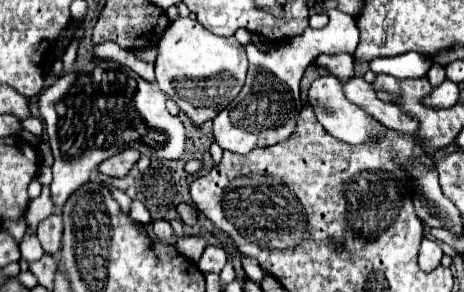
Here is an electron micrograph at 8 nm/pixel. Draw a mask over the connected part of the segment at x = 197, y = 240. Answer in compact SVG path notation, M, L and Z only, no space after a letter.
M188 236L177 240L173 243L175 249L191 262L197 263L203 254L207 244L200 236Z

